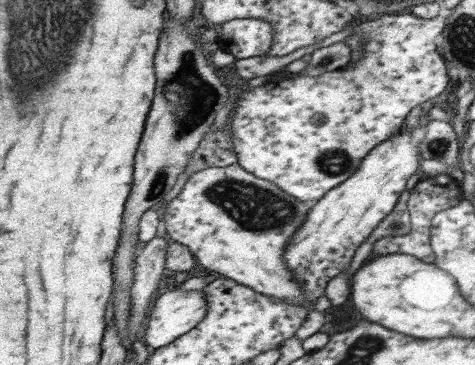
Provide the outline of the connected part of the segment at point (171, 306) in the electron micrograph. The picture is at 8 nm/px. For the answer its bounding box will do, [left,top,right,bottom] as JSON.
[144,288,209,349]

